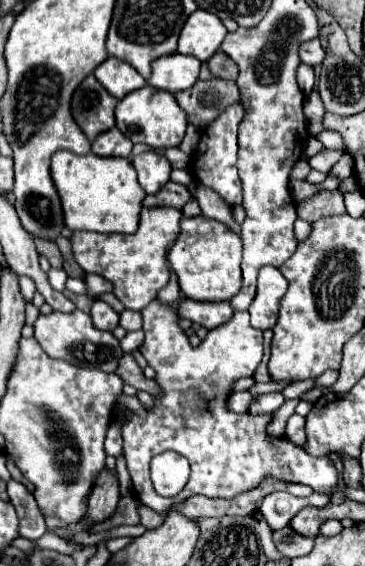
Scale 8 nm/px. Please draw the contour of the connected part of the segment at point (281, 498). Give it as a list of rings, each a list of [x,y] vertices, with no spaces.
[[[273,492],[269,494],[261,504],[261,514],[265,516],[269,528],[275,532],[279,528],[285,528],[289,520],[307,504],[313,506],[325,506],[329,502],[329,496],[325,494],[311,494],[309,498],[295,498],[289,492]]]

